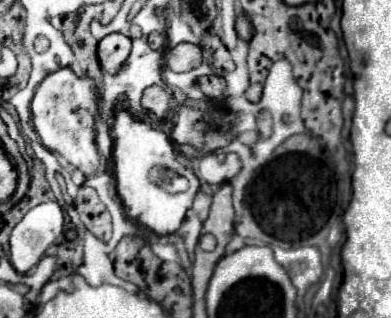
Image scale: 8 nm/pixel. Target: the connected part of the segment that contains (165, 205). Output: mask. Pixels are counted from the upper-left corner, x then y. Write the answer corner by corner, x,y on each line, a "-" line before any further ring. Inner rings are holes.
122,109
116,113
112,133
114,133
114,153
112,153
114,175
118,183
118,195
122,197
128,215
136,223
142,223
144,227
152,229
158,235
174,233
182,225
186,211
192,205
194,195
198,193
198,179
194,177
192,171
186,169
182,161
176,161
178,155
174,151
174,145
162,129
154,129
-
156,169
164,169
170,175
186,175
190,179
190,189
186,193
174,193
174,195
168,193
168,189
154,177

